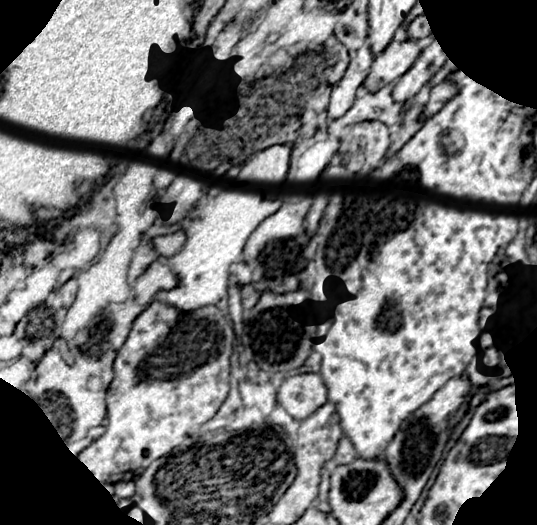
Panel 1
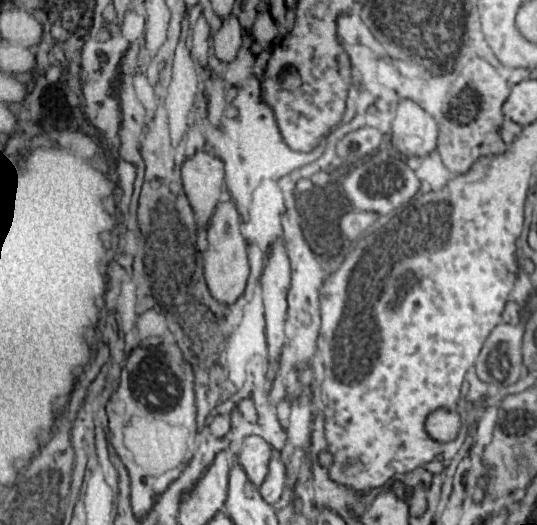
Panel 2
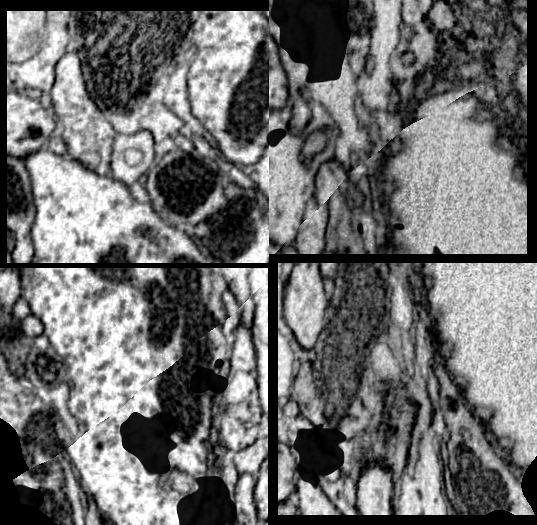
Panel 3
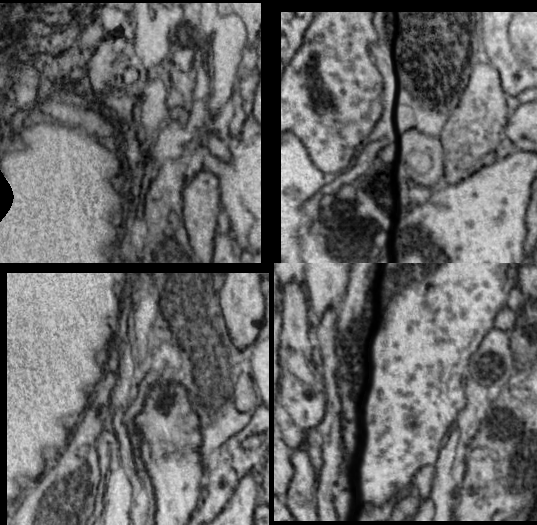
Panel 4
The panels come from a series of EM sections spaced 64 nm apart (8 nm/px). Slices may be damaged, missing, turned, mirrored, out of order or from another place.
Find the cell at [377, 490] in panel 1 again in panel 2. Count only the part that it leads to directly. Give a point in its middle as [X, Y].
[529, 100]

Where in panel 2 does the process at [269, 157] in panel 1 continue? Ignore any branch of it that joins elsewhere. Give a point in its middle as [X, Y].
[226, 266]

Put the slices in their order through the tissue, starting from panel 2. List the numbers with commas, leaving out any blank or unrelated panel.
2, 4, 3, 1

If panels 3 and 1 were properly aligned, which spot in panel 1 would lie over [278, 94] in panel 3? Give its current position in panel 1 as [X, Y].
[147, 317]

